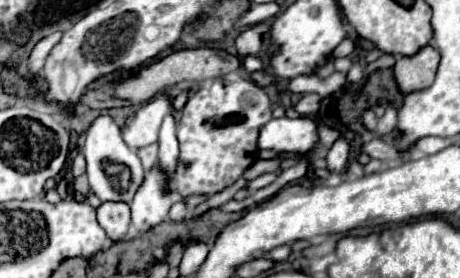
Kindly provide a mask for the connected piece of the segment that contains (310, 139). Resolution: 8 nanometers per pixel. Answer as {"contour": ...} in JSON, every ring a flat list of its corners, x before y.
{"contour":[[299,116,299,118,273,118,267,126,263,126,259,134,259,148,261,150,275,150,277,154,307,154,315,150,315,144,319,142,317,134,317,122,309,116]]}

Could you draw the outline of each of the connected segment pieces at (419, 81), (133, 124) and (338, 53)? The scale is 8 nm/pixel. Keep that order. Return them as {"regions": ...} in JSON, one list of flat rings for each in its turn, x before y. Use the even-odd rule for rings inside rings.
{"regions":[[[431,46,421,48,415,56,405,58,399,56,393,68,397,86,401,94,411,94,417,90,425,90,433,84,435,72,439,66,439,52]],[[157,96,149,100,145,106,137,108,123,126,123,140,131,150,139,150,157,142,157,134,163,118,171,112,171,104,167,96]],[[345,38,339,44,339,46,337,46,337,48,333,51,332,58,337,59,337,58,340,58,340,57,351,56,354,49,355,49,354,42,349,38]]]}

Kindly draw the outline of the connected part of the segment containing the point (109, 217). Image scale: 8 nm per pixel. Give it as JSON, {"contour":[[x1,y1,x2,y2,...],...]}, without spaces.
{"contour":[[105,202,97,208,97,220,113,242,121,242,129,230,131,212,125,202]]}

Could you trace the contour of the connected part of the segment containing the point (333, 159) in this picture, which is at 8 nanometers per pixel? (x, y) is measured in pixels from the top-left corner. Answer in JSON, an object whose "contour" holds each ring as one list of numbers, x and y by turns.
{"contour":[[339,136,327,152,327,170,341,174,349,156,351,156,351,142,345,136]]}

